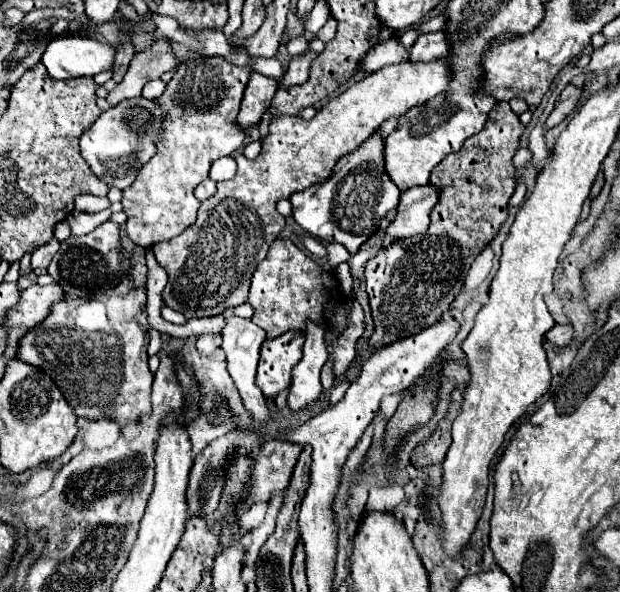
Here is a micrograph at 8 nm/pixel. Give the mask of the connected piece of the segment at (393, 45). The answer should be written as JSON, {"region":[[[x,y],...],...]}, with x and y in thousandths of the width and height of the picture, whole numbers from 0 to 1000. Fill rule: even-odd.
{"region":[[[637,63],[618,69],[618,73],[608,73],[589,96],[585,96],[585,120],[608,120],[621,110],[634,110],[634,106],[644,106],[644,103],[653,103],[656,100],[656,83],[644,76],[644,69]]]}

